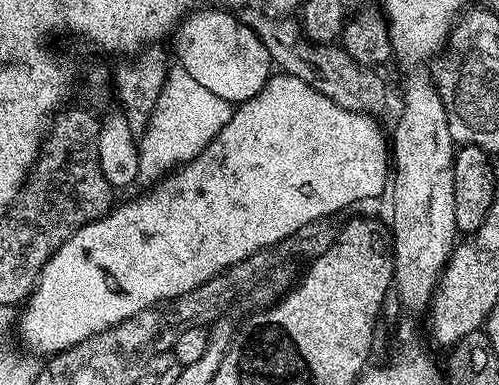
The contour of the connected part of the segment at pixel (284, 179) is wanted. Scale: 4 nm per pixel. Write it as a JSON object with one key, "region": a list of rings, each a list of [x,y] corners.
{"region":[[[282,71],[276,72],[267,80],[266,87],[257,96],[242,102],[232,112],[229,123],[225,123],[225,127],[221,127],[219,134],[195,158],[185,165],[178,166],[166,177],[157,181],[150,188],[152,189],[151,194],[143,193],[140,197],[125,202],[124,205],[116,204],[107,216],[99,217],[93,223],[78,229],[47,260],[39,276],[39,282],[35,285],[35,290],[25,302],[27,310],[20,317],[18,314],[17,333],[19,329],[20,339],[32,349],[32,351],[30,350],[32,354],[54,355],[60,353],[92,337],[94,333],[105,331],[153,305],[171,301],[175,297],[193,291],[198,285],[203,285],[218,273],[226,271],[230,265],[241,263],[241,259],[253,255],[258,249],[267,249],[271,245],[279,244],[286,237],[292,237],[297,231],[301,231],[301,227],[305,227],[317,219],[334,217],[342,214],[342,209],[347,209],[350,205],[357,204],[358,201],[367,201],[370,197],[381,196],[383,188],[385,188],[385,193],[389,185],[389,141],[388,138],[387,141],[383,138],[383,133],[375,121],[378,120],[366,113],[350,113],[348,109],[333,103],[333,99],[321,95],[321,91],[317,91],[312,85],[293,75]]]}

